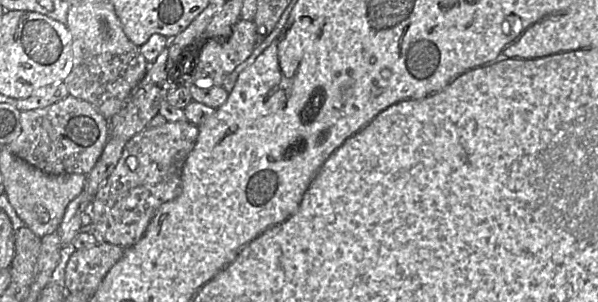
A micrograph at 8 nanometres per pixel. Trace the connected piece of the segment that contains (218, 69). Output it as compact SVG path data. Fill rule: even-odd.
M239 18L232 26L231 35L224 42L219 42L214 38L205 40L195 53L196 59L192 69L189 71L182 69L184 69L192 53L184 56L180 64L176 64L175 78L178 79L180 85L184 86L192 84L201 88L222 86L225 78L251 55L257 43L258 38L253 20Z

